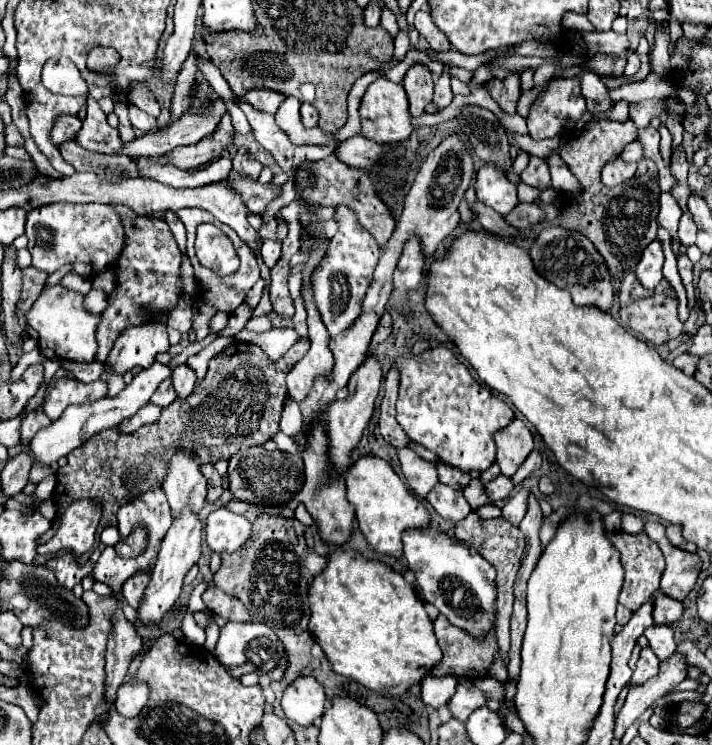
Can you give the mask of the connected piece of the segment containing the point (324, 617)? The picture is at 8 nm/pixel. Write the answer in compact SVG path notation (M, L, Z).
M332 551L326 569L310 583L308 603L310 633L336 673L382 695L402 695L424 677L422 701L434 709L454 695L456 677L428 675L442 653L420 595L386 563L370 561L356 551Z

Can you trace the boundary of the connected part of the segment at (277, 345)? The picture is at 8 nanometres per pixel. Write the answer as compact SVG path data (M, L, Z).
M242 329L236 335L236 339L260 345L268 353L268 357L276 361L300 339L300 335L294 329L270 329L266 333L254 333L254 331Z

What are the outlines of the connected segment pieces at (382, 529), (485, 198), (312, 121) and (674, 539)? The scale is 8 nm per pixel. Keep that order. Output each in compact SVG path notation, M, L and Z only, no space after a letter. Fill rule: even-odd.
M372 453L362 455L342 471L342 477L348 487L348 501L356 509L358 527L374 551L400 557L402 555L402 539L400 539L402 531L408 527L426 527L430 523L430 515L424 503L418 497L410 495L408 487L394 473L388 461Z
M484 165L476 173L474 189L478 201L482 201L486 207L492 207L500 215L508 215L518 205L516 187L508 181L506 173L494 165Z
M302 103L300 121L302 121L304 127L314 127L318 123L318 111L310 103Z
M668 525L666 527L666 537L670 539L670 543L672 545L678 545L680 549L684 549L684 551L690 551L690 553L696 553L696 543L692 543L692 541L686 541L684 537L682 537L682 525Z

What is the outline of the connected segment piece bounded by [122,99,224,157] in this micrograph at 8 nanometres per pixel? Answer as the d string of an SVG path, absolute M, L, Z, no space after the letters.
M220 99L210 105L196 105L190 113L184 113L180 119L172 121L168 127L150 131L144 137L124 145L124 155L164 155L180 145L192 145L208 137L224 115L224 103Z

